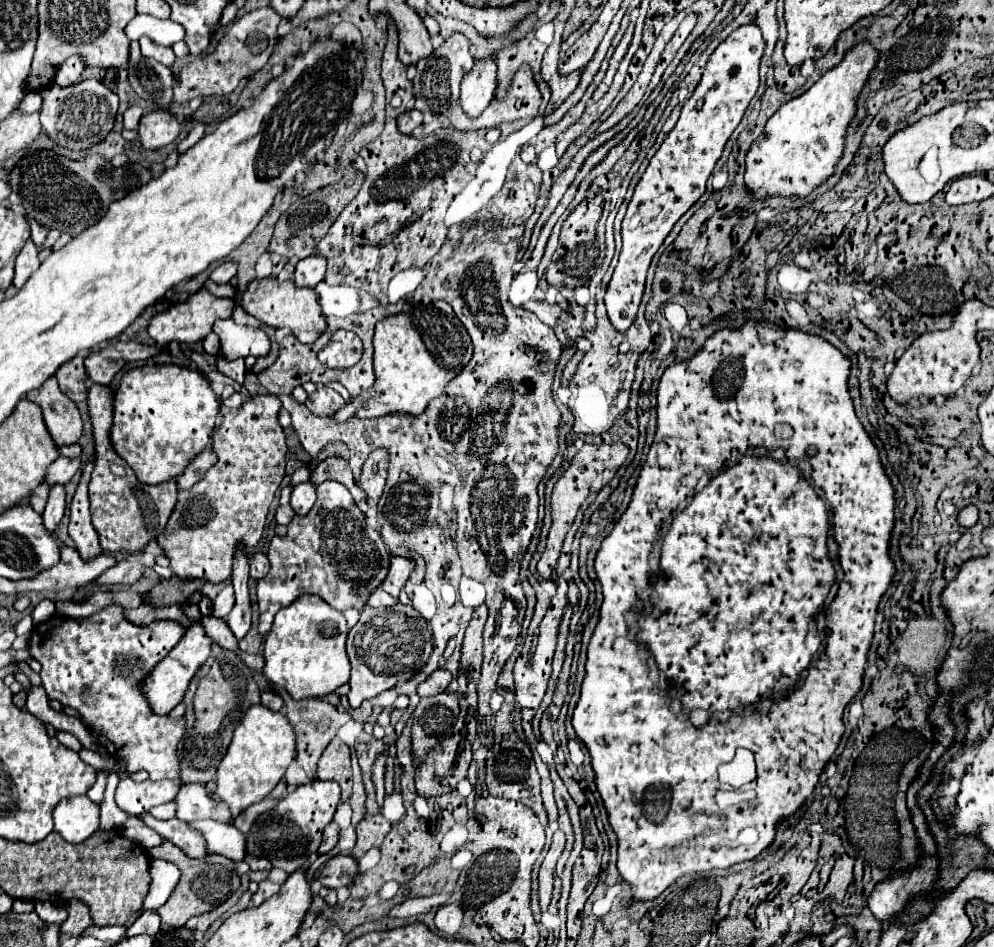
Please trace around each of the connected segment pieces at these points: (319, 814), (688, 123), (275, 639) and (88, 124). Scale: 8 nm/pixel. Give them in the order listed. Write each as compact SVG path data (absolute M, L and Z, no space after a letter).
M311 780L309 784L297 786L295 792L289 792L273 810L257 818L247 834L247 850L259 858L267 858L275 868L289 874L295 872L307 862L309 854L319 848L323 828L333 820L339 796L339 786L335 782Z
M751 24L737 28L715 48L707 60L703 78L693 96L685 102L675 128L667 134L637 182L621 224L623 248L619 254L619 264L615 266L613 278L605 292L607 314L617 330L627 330L627 326L631 326L635 320L653 254L659 250L675 222L703 196L705 182L711 176L725 142L741 122L747 104L757 92L759 60L763 50L765 46L759 28Z
M303 596L291 606L277 612L271 634L263 644L265 668L269 682L281 686L295 700L321 698L349 682L349 658L345 652L347 624L341 612L325 606L321 598Z
M85 78L65 88L53 82L49 88L41 88L39 94L43 98L41 126L59 146L71 150L85 150L95 142L101 142L115 124L119 98L95 78Z

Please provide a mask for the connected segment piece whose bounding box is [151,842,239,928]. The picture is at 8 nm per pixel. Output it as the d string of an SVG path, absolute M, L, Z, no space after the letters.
M163 842L159 848L151 848L151 850L155 850L155 858L173 862L181 870L181 880L179 880L177 888L173 890L171 898L157 910L163 924L169 928L181 928L181 926L185 926L185 922L189 918L217 908L239 888L239 876L235 872L235 862L225 856L209 854L205 860L191 860L173 842Z

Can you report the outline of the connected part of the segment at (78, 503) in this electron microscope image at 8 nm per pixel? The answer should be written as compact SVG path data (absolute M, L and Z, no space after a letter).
M95 453L92 454L89 464L83 470L83 478L77 486L77 492L73 496L71 502L71 522L69 522L69 536L73 538L79 554L83 556L83 560L95 558L99 556L103 550L99 546L99 538L97 532L91 524L91 516L89 516L89 498L87 498L87 482L89 482L89 474L93 470L95 464Z

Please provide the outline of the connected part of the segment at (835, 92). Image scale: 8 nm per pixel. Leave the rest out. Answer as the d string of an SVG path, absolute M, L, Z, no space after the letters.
M869 40L855 42L843 60L825 72L805 94L785 102L765 124L763 134L745 156L745 190L751 200L805 198L833 176L845 152L847 128L855 118L857 100L879 62L879 50Z

